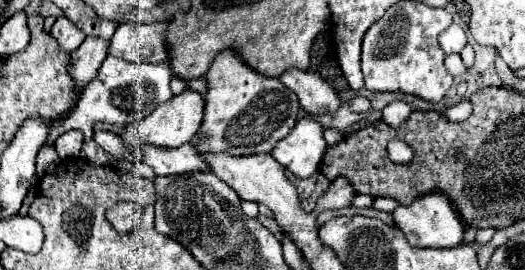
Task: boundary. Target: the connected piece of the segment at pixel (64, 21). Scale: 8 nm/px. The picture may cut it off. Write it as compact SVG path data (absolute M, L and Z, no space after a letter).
M60 16L60 18L56 18L56 22L54 22L54 26L52 26L52 30L50 30L50 36L58 42L58 46L60 48L64 48L66 52L72 52L72 50L76 50L82 42L84 42L84 32L80 32L80 28L74 24L74 22L70 22L66 16Z

